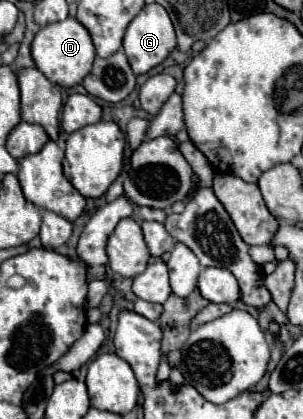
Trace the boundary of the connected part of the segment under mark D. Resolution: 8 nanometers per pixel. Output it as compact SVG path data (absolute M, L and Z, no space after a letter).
M68 17L64 21L50 23L36 33L32 41L32 57L36 61L36 67L48 77L48 81L60 87L74 87L82 83L84 75L88 75L88 71L92 69L96 51L88 29L76 17Z

